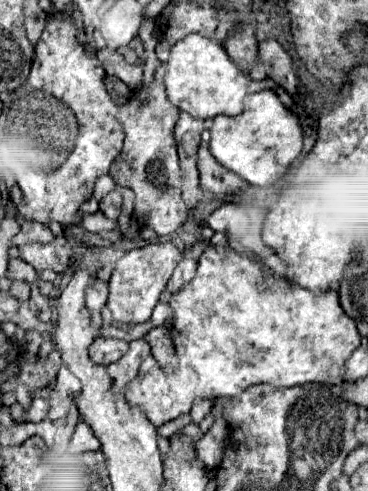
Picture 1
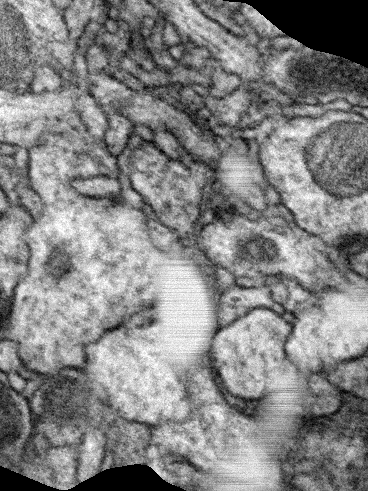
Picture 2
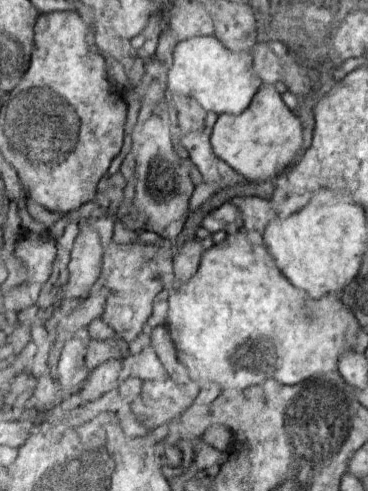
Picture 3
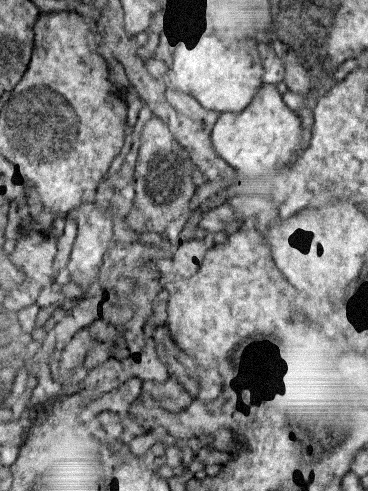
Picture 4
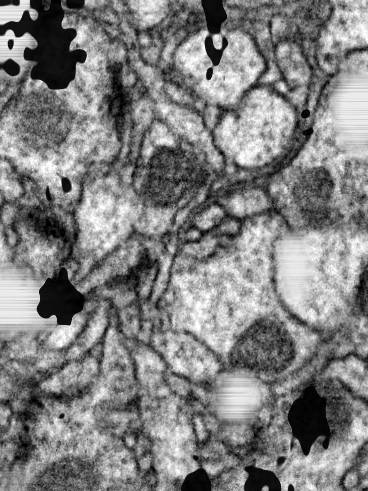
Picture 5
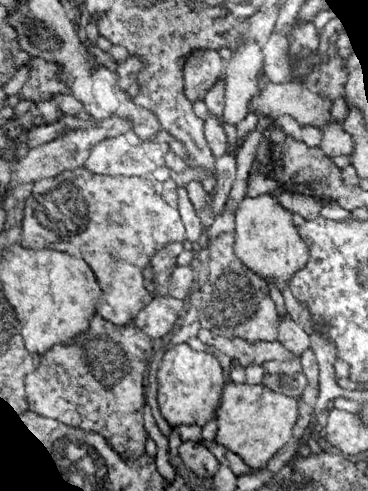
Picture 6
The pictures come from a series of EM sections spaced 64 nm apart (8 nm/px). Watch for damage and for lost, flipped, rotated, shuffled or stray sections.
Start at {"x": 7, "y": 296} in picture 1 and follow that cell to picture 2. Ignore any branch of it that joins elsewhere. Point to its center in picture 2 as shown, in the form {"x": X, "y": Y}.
{"x": 195, "y": 57}

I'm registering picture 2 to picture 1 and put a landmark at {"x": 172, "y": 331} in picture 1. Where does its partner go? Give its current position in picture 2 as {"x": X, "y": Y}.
{"x": 110, "y": 201}

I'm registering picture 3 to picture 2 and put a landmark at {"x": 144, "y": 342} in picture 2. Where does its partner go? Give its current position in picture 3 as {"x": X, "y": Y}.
{"x": 288, "y": 245}

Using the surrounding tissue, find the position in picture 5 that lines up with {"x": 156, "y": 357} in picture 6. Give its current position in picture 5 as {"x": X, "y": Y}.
{"x": 269, "y": 168}

